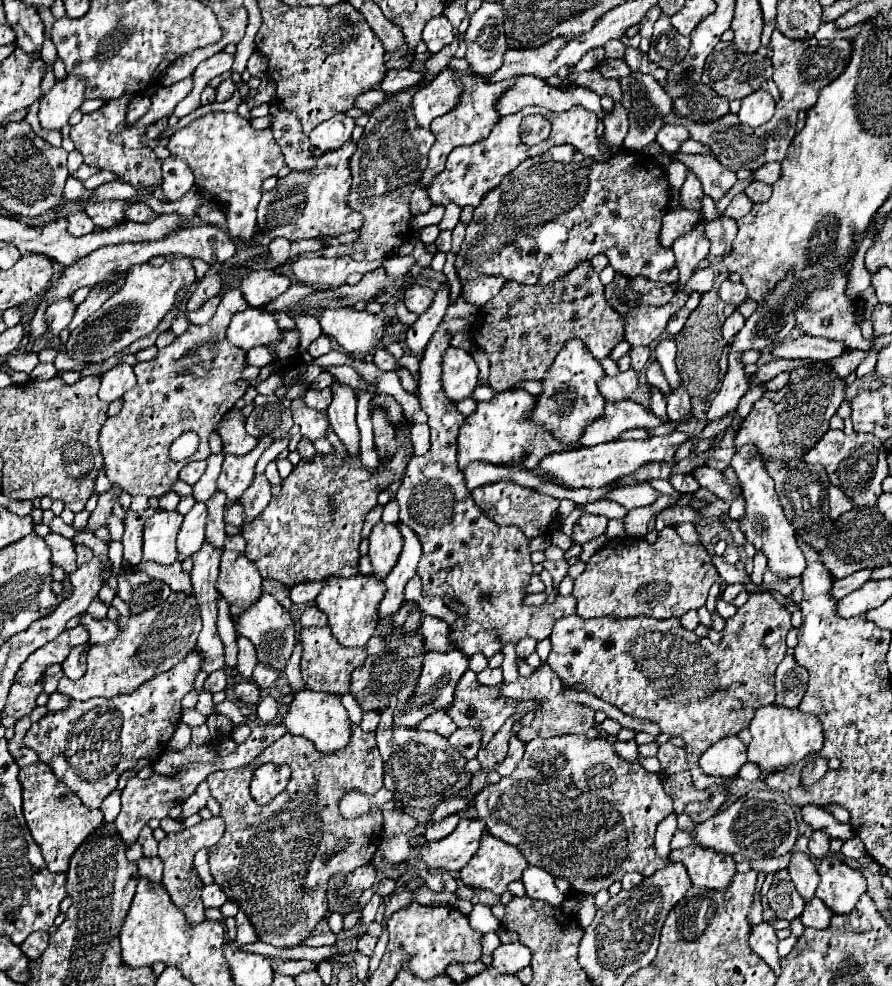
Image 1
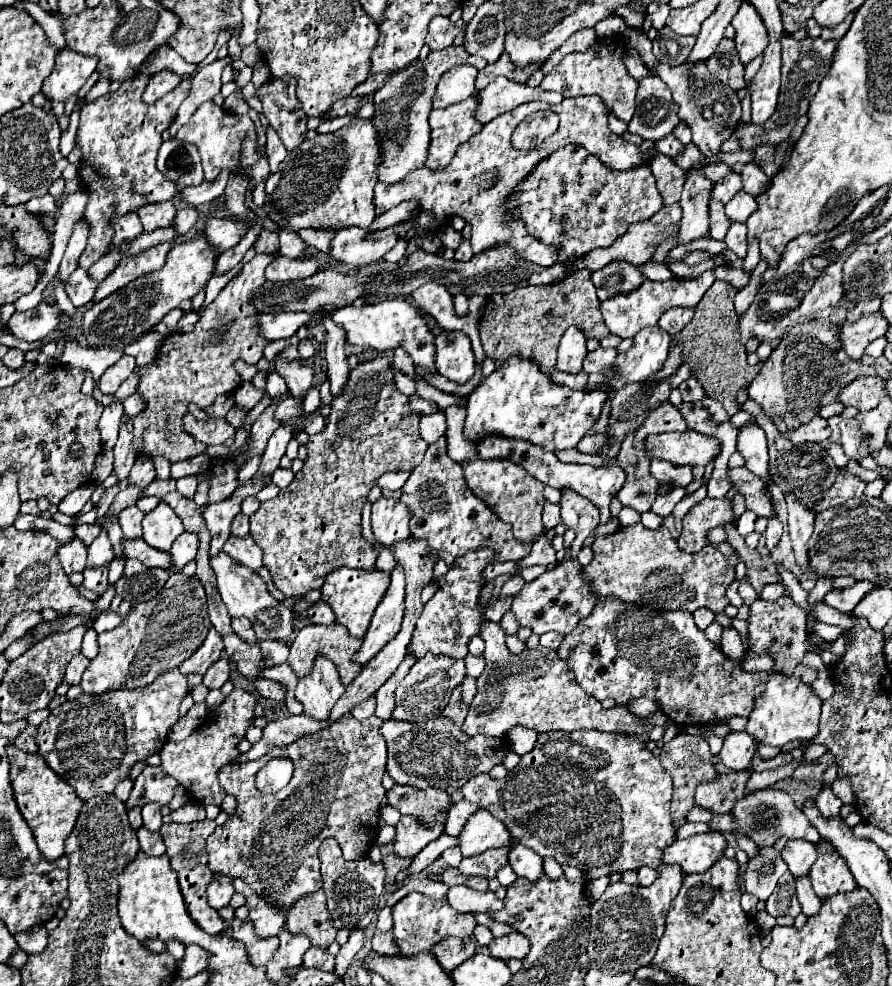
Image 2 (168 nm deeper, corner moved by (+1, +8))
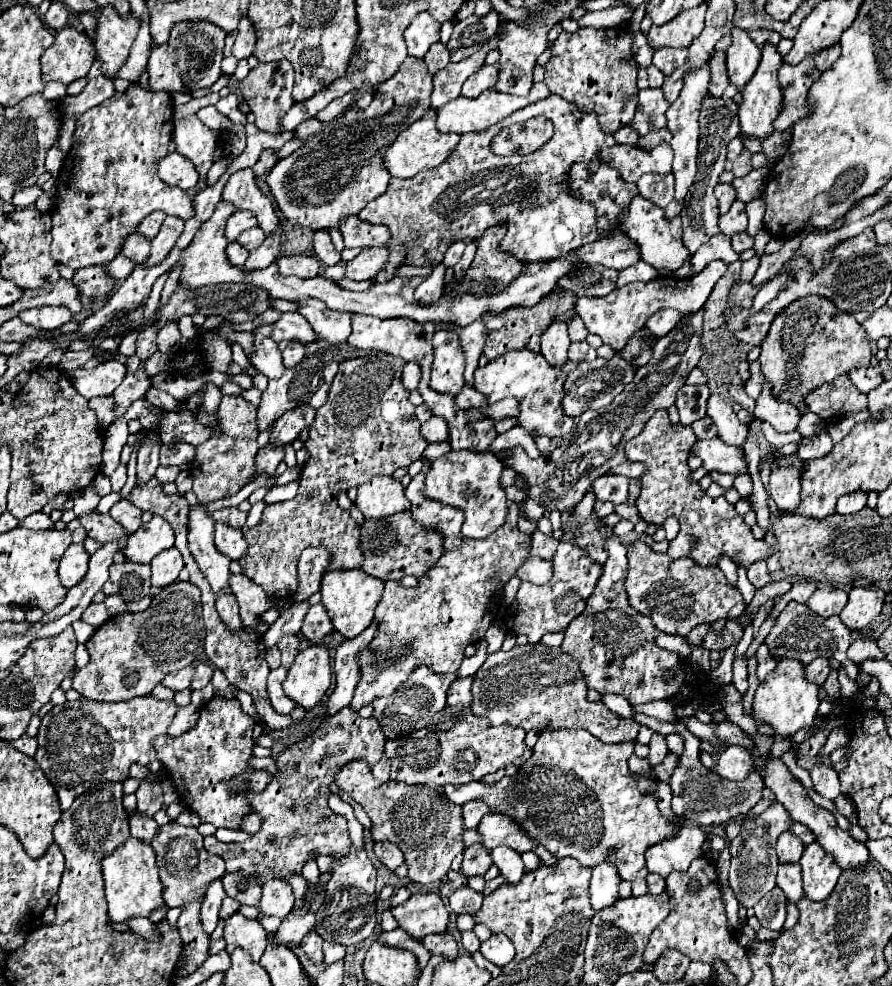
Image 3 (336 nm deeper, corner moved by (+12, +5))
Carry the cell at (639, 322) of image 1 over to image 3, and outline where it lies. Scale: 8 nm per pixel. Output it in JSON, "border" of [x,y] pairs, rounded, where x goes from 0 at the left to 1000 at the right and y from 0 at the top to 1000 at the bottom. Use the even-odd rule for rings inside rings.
{"border":[[[800,264],[796,266],[785,278],[778,278],[774,282],[751,282],[751,280],[738,280],[729,286],[711,286],[711,288],[704,288],[704,290],[697,290],[697,292],[691,292],[686,298],[677,300],[677,302],[659,302],[659,300],[652,300],[646,304],[643,312],[646,312],[646,318],[655,325],[659,337],[664,339],[670,339],[675,343],[677,349],[686,351],[691,357],[697,355],[697,351],[702,351],[702,347],[715,339],[715,335],[722,333],[724,325],[744,314],[744,312],[756,312],[760,314],[762,318],[776,318],[776,316],[783,316],[787,312],[787,308],[794,304],[803,284],[814,276],[814,268],[807,266],[807,264]]]}

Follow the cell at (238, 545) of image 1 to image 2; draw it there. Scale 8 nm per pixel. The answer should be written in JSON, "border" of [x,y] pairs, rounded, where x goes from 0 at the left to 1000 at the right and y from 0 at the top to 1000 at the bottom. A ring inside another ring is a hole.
{"border":[[[266,520],[261,526],[261,534],[259,534],[259,543],[268,543],[275,545],[279,541],[279,524],[272,520]]]}

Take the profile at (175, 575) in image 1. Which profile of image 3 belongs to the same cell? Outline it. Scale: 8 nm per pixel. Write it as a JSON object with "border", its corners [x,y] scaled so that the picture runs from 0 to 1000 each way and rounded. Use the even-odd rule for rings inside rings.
{"border":[[[99,519],[99,521],[90,523],[87,527],[96,535],[101,546],[105,546],[105,548],[110,548],[114,552],[119,552],[119,550],[132,550],[135,560],[139,560],[143,540],[137,538],[137,533],[132,533],[132,529],[128,529],[128,525],[123,525],[123,521]]]}

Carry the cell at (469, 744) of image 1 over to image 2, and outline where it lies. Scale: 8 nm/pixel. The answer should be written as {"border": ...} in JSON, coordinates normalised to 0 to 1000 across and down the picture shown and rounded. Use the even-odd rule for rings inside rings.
{"border":[[[544,630],[539,636],[539,646],[544,650],[544,681],[537,685],[535,689],[535,705],[526,717],[526,725],[519,733],[519,741],[524,745],[553,745],[553,747],[562,747],[566,745],[571,739],[575,739],[577,735],[591,737],[591,739],[600,739],[604,743],[611,741],[647,741],[647,739],[669,739],[669,741],[678,741],[678,743],[710,743],[710,745],[721,745],[728,743],[732,737],[737,735],[746,735],[750,733],[750,727],[739,719],[737,723],[732,723],[725,731],[714,729],[710,723],[705,723],[705,719],[689,715],[685,719],[676,719],[676,715],[658,705],[649,693],[645,691],[645,685],[638,676],[638,672],[633,668],[629,668],[624,664],[624,658],[613,658],[613,656],[602,656],[602,658],[586,658],[584,662],[575,664],[568,654],[566,654],[566,642],[562,638],[559,632],[553,630]]]}

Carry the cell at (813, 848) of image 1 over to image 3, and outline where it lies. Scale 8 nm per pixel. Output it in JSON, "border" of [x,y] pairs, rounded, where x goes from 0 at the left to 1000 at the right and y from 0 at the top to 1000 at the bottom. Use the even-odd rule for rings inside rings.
{"border":[[[915,775],[915,777],[908,781],[908,787],[910,787],[910,793],[913,793],[913,801],[915,801],[922,809],[935,811],[935,809],[939,809],[939,807],[944,805],[944,803],[942,803],[939,785],[935,783],[933,777]]]}

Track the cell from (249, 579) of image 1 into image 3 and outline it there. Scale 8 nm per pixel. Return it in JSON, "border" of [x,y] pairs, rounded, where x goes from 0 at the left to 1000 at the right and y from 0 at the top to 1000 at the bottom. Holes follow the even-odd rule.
{"border":[[[242,531],[240,535],[240,552],[244,556],[244,560],[258,564],[260,568],[269,568],[276,558],[278,558],[278,552],[271,544],[271,538],[262,538],[253,531]]]}

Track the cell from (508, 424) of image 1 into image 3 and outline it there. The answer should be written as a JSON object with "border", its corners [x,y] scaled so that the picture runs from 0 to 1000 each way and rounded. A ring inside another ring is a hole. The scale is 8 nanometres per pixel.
{"border":[[[594,355],[567,357],[554,365],[549,365],[543,373],[534,373],[531,377],[531,396],[545,402],[545,410],[554,410],[567,402],[576,402],[581,406],[581,432],[587,434],[596,442],[614,442],[614,444],[630,444],[635,442],[641,432],[643,424],[635,424],[630,415],[633,402],[631,389],[639,377],[647,371],[646,367],[637,365],[630,373],[619,373],[608,363],[608,359]]]}

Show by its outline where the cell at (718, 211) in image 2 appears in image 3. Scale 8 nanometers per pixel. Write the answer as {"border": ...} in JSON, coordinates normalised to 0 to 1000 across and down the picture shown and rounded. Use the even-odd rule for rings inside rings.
{"border":[[[807,235],[803,239],[798,239],[791,247],[787,247],[780,254],[780,258],[776,260],[776,272],[778,272],[778,276],[789,274],[791,268],[798,266],[798,264],[809,264],[814,268],[827,264],[827,258],[818,249],[818,241],[809,239]]]}

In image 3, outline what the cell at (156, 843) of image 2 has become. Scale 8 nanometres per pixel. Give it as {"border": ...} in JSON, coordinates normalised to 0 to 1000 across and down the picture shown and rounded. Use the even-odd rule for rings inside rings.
{"border":[[[152,824],[146,826],[146,846],[150,850],[168,856],[175,842],[177,842],[177,836],[173,834],[173,830],[161,830],[159,826],[152,826]]]}

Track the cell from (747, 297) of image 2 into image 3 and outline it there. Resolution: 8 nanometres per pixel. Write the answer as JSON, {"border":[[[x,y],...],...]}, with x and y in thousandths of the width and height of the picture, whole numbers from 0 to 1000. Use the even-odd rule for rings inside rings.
{"border":[[[892,237],[892,239],[883,241],[881,247],[872,256],[857,258],[852,262],[852,270],[843,282],[843,290],[854,290],[857,286],[861,286],[877,272],[877,268],[890,258],[890,254],[897,249],[897,243],[899,243],[899,237]]]}

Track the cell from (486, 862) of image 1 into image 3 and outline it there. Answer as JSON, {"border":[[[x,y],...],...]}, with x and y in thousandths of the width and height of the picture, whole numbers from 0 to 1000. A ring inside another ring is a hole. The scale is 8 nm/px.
{"border":[[[529,856],[527,860],[520,862],[520,872],[518,872],[516,884],[525,890],[527,888],[543,888],[549,878],[552,878],[549,866],[538,856]]]}

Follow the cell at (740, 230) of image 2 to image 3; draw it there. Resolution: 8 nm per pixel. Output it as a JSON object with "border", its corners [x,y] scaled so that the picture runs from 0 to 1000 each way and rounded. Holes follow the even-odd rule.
{"border":[[[832,235],[832,237],[825,237],[823,241],[818,241],[821,243],[821,252],[823,252],[823,256],[832,256],[832,254],[836,254],[836,252],[843,252],[843,247],[845,247],[845,243],[836,237],[836,235]]]}

